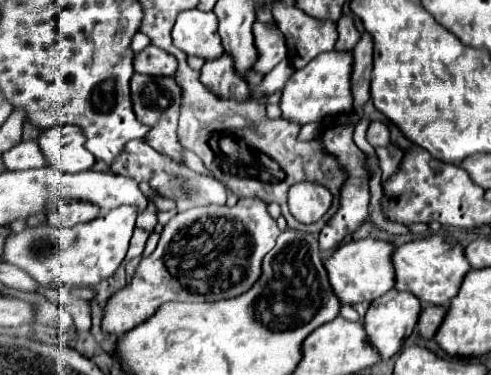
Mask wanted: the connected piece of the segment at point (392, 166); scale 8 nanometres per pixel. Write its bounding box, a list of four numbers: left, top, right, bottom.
[376,145,404,183]

